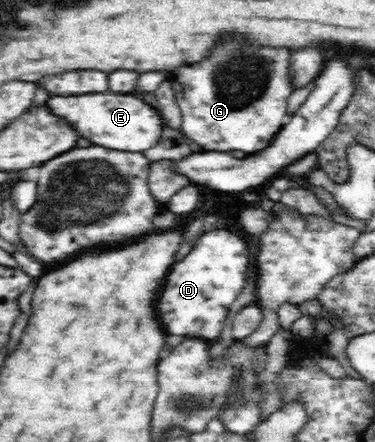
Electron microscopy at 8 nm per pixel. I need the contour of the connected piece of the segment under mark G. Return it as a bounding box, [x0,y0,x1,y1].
[170,43,291,155]

